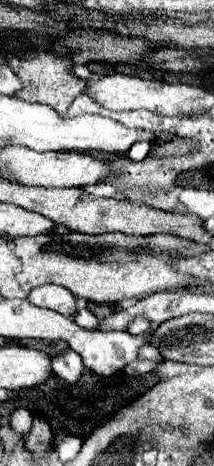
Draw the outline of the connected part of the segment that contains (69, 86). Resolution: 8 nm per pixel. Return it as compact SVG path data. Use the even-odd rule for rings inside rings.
M36 52L32 58L20 60L20 74L24 80L24 88L18 94L18 98L52 106L54 110L62 112L62 116L66 114L66 110L74 102L74 98L80 96L86 88L86 82L74 74L72 60L68 56L62 56L56 52Z

